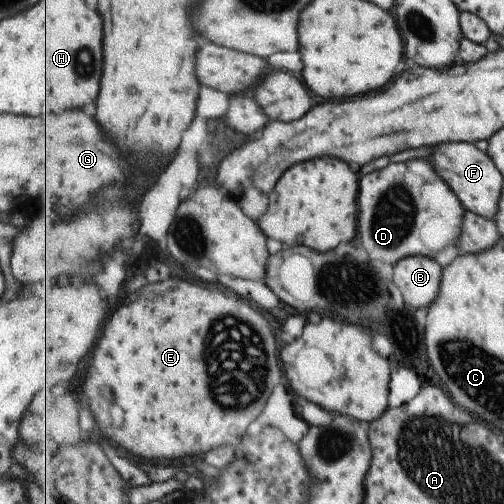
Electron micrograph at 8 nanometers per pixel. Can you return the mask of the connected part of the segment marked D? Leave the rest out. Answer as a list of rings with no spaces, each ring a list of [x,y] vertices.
[[[423,158],[423,159],[413,159],[410,161],[405,161],[403,164],[389,164],[387,168],[383,168],[383,170],[375,170],[375,172],[371,172],[371,174],[367,174],[367,176],[363,176],[363,184],[361,184],[361,188],[359,188],[359,236],[361,236],[361,244],[363,248],[365,248],[366,252],[369,254],[369,260],[381,260],[383,262],[389,263],[392,266],[395,266],[399,261],[402,260],[402,258],[413,256],[413,255],[425,255],[428,257],[433,257],[437,252],[441,252],[441,250],[445,250],[445,248],[449,248],[449,246],[455,246],[457,250],[459,248],[456,246],[456,242],[460,239],[461,233],[462,233],[462,222],[464,219],[464,216],[466,215],[466,210],[463,206],[462,200],[459,200],[459,197],[455,192],[453,192],[453,189],[446,183],[446,180],[443,180],[443,177],[434,169],[434,162],[430,162],[430,158]]]

